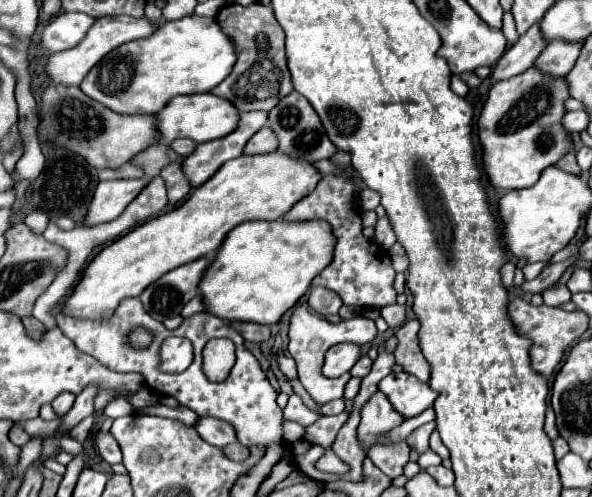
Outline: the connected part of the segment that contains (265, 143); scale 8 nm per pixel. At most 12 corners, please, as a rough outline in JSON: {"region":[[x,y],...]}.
{"region":[[264,126],[248,140],[244,154],[276,152],[276,136]]}

